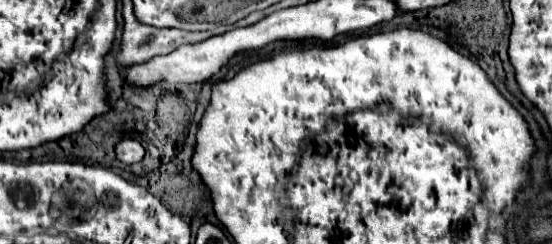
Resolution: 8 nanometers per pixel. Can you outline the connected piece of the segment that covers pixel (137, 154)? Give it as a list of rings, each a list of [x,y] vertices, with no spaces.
[[[121,140],[117,146],[115,146],[115,152],[117,152],[117,160],[121,160],[123,164],[135,164],[143,158],[145,150],[143,146],[137,142],[137,140]]]

